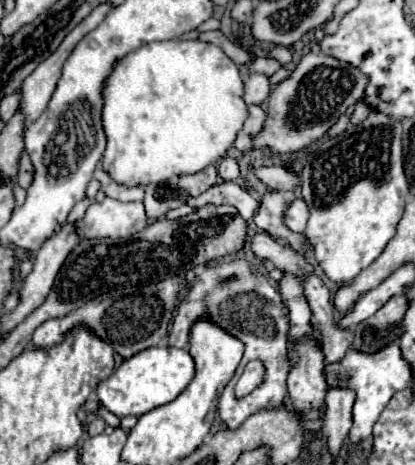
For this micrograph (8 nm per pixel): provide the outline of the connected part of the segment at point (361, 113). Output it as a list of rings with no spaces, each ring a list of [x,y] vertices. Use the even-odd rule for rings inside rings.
[[[364,100],[359,101],[356,104],[355,110],[350,118],[352,124],[356,127],[358,125],[361,125],[363,121],[367,118],[369,110],[370,107]]]

